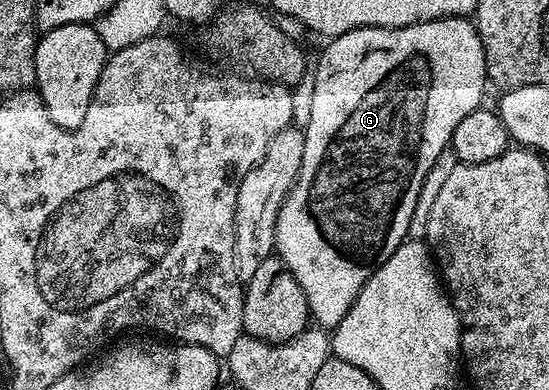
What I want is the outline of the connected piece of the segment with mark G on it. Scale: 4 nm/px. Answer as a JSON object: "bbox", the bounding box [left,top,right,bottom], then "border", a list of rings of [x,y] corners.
{"bbox":[275,17,488,328],"border":[[[467,17],[439,18],[409,26],[363,26],[345,34],[337,34],[329,42],[332,43],[320,54],[320,63],[314,66],[314,100],[310,104],[310,116],[303,127],[306,152],[302,152],[302,168],[278,214],[275,249],[294,280],[302,284],[311,321],[320,328],[334,328],[340,323],[360,295],[362,287],[368,283],[368,277],[376,271],[377,266],[386,264],[386,260],[390,260],[390,256],[394,256],[396,249],[409,237],[411,217],[414,216],[423,181],[433,167],[434,160],[438,159],[438,154],[451,143],[454,128],[458,128],[458,124],[462,124],[470,112],[481,109],[483,102],[480,101],[484,98],[488,76],[482,40],[476,31],[475,21]]]}

